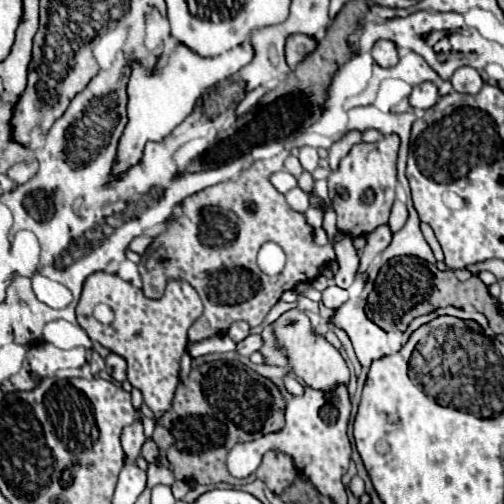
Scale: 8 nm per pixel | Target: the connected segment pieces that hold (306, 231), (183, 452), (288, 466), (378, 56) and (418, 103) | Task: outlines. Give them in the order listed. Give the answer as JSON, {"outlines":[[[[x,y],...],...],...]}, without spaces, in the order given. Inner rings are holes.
{"outlines":[[[[284,150],[270,160],[258,160],[244,170],[236,182],[216,184],[198,196],[186,198],[176,222],[148,248],[148,274],[142,288],[148,298],[160,298],[170,278],[182,278],[194,286],[204,304],[210,302],[210,308],[204,308],[204,316],[188,330],[192,342],[226,334],[238,320],[248,322],[252,328],[260,326],[282,292],[316,280],[322,270],[336,260],[334,246],[316,246],[314,228],[306,216],[292,210],[284,194],[270,182],[270,176],[284,168],[288,156],[290,152]],[[248,206],[254,206],[254,212]],[[270,240],[286,252],[286,266],[278,276],[264,274],[256,264],[260,246]]],[[[238,360],[212,362],[202,372],[192,370],[186,380],[180,380],[172,410],[158,420],[152,440],[160,450],[160,460],[166,462],[176,480],[196,480],[198,484],[230,482],[238,486],[226,470],[228,450],[238,442],[252,442],[264,434],[284,428],[286,400],[278,386],[244,366]]],[[[270,450],[264,454],[264,460],[256,470],[254,478],[260,478],[274,494],[282,494],[294,482],[296,474],[298,472],[290,456],[280,450]]],[[[380,40],[380,42],[374,44],[374,48],[372,48],[372,58],[374,58],[374,62],[376,62],[378,66],[382,66],[382,68],[390,68],[390,66],[394,66],[394,64],[398,62],[396,48],[394,48],[394,44],[390,44],[388,40]]],[[[430,82],[418,84],[412,88],[410,106],[420,108],[420,110],[428,110],[438,102],[438,98],[440,98],[440,94],[438,94],[438,88],[434,84],[430,84]]]]}

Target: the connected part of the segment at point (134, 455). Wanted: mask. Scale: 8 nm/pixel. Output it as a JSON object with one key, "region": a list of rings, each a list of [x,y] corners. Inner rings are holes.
{"region":[[[142,420],[134,422],[128,428],[124,428],[122,432],[122,448],[126,452],[126,462],[128,464],[135,464],[137,458],[140,456],[140,448],[146,441]]]}

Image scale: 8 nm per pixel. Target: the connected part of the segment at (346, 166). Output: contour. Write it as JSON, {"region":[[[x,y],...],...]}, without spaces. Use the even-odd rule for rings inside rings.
{"region":[[[384,136],[374,144],[356,144],[346,158],[340,160],[336,172],[328,178],[330,198],[334,212],[338,216],[338,230],[348,236],[366,236],[374,232],[378,226],[386,224],[388,214],[394,204],[396,190],[396,156],[398,156],[400,140],[398,136]]]}

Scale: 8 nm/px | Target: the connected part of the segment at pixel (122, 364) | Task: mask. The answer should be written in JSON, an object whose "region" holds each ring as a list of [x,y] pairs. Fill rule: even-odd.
{"region":[[[108,354],[106,358],[106,372],[116,380],[124,382],[126,380],[126,360],[118,354]]]}

